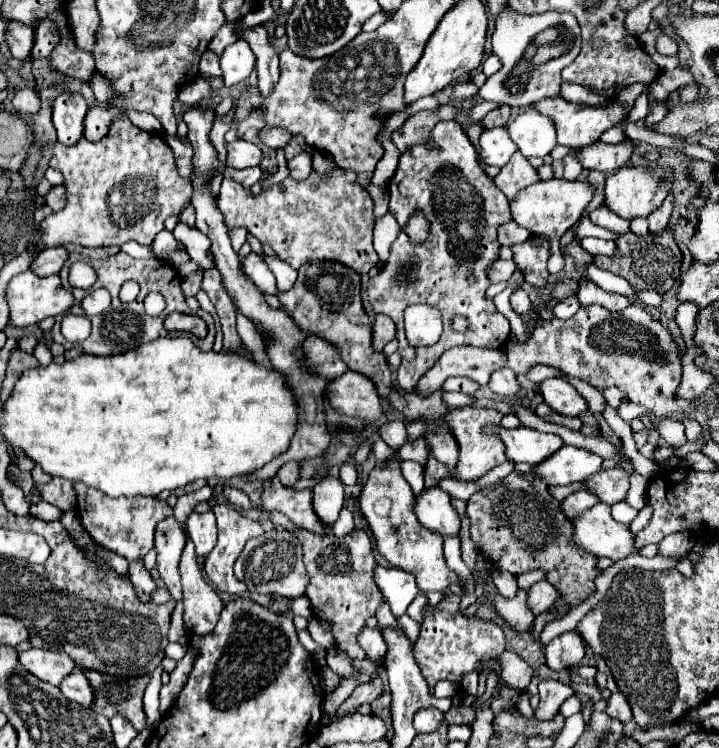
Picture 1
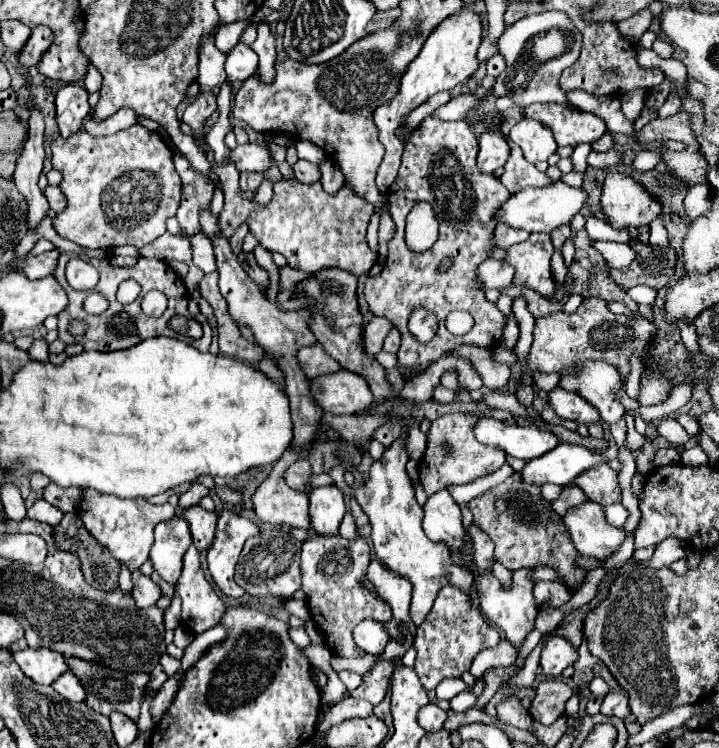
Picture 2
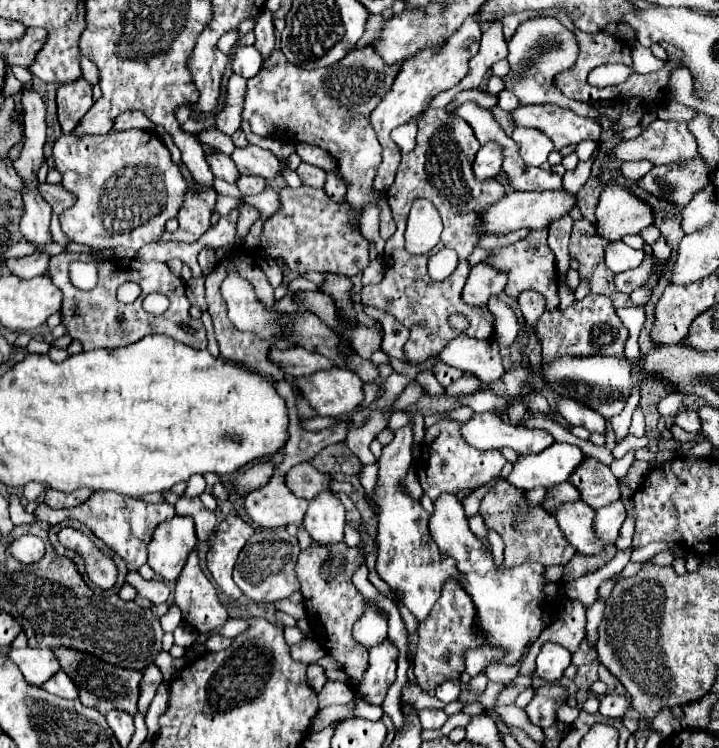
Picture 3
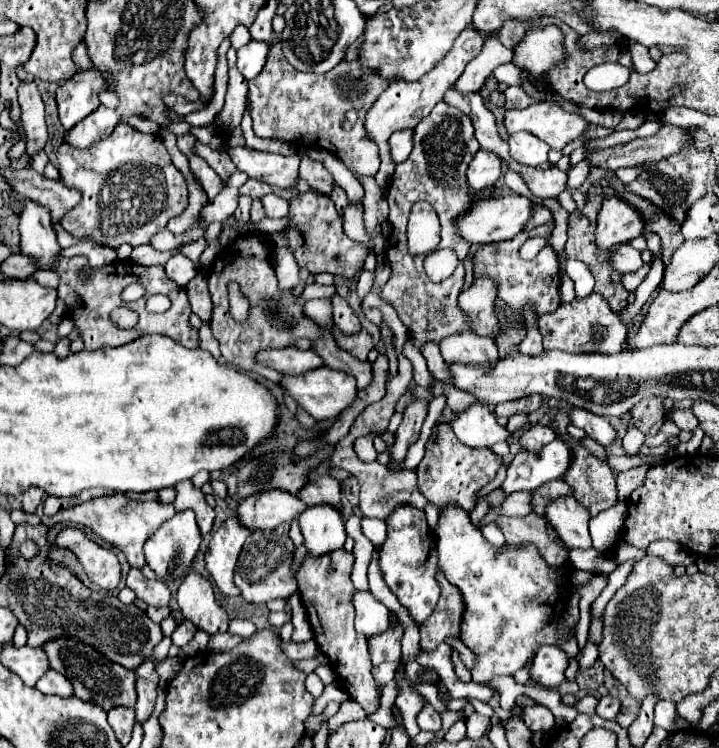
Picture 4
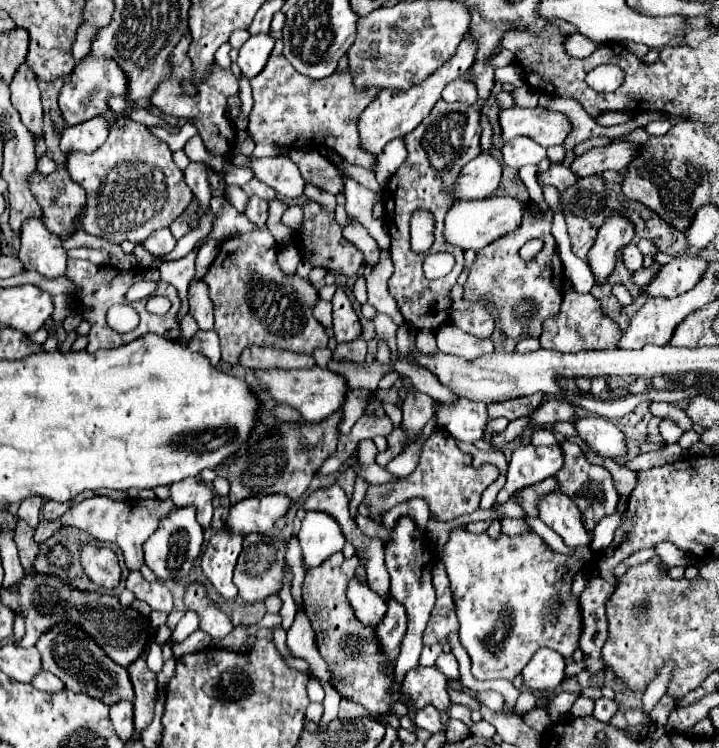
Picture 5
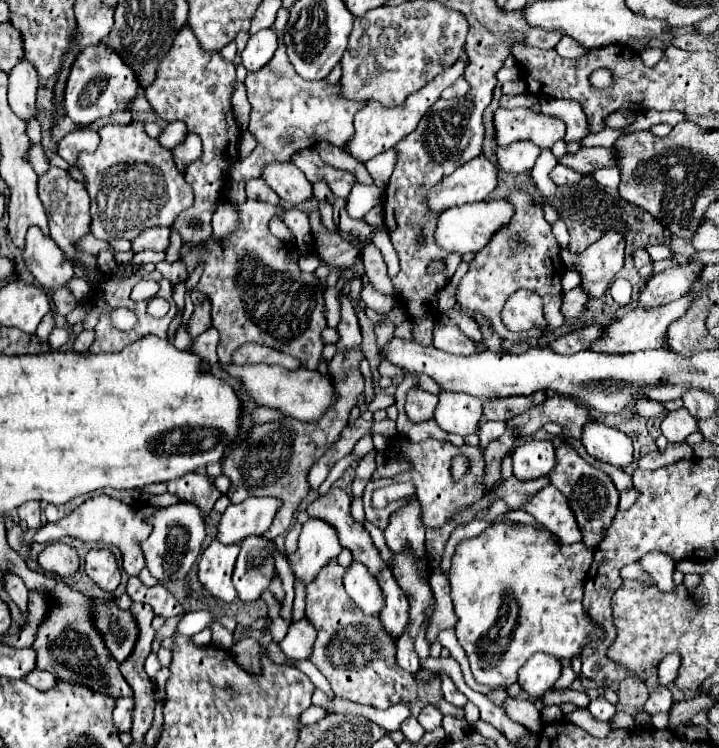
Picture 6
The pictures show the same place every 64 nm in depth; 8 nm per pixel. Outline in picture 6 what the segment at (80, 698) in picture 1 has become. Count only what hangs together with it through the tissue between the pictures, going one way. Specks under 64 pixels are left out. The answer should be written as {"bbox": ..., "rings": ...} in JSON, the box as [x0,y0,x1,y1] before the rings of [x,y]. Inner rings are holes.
{"bbox":[24,670,56,690],"rings":[[[34,670],[24,680],[28,684],[32,684],[36,690],[50,690],[56,686],[56,676],[52,676],[50,672],[44,672],[44,670]]]}

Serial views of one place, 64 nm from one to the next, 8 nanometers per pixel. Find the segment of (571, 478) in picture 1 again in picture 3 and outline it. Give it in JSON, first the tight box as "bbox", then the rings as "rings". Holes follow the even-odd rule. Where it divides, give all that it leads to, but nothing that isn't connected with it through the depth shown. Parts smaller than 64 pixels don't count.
{"bbox":[508,436,659,490],"rings":[[[626,436],[621,440],[617,446],[612,450],[612,455],[615,459],[622,458],[630,450],[639,450],[644,447],[648,447],[652,444],[656,444],[659,438],[648,438],[647,436],[635,437]],[[554,442],[540,454],[520,456],[512,474],[508,476],[508,482],[524,490],[538,486],[558,486],[572,476],[584,458],[586,456],[578,446]]]}

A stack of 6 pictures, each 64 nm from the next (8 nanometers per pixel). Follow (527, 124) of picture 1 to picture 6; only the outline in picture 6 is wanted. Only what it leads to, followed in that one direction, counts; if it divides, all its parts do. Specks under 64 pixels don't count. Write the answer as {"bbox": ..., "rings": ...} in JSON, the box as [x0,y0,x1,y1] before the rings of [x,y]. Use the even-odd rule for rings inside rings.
{"bbox":[496,140,542,172],"rings":[[[518,140],[508,146],[500,146],[496,150],[498,156],[498,168],[506,172],[526,172],[534,166],[536,158],[540,156],[542,148],[528,140]]]}

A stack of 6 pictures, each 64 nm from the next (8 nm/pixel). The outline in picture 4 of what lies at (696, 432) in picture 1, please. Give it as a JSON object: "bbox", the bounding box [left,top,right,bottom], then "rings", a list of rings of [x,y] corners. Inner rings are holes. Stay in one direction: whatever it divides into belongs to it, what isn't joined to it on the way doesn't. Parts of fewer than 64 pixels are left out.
{"bbox":[670,410,698,432],"rings":[[[672,410],[670,418],[672,418],[672,422],[676,422],[676,426],[680,430],[690,430],[692,432],[692,430],[698,428],[698,420],[696,420],[692,410]]]}

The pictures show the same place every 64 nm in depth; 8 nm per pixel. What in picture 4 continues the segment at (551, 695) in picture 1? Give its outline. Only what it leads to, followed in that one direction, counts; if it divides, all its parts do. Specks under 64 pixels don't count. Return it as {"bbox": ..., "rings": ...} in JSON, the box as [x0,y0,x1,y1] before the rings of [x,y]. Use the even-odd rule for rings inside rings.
{"bbox":[524,704,554,732],"rings":[[[532,704],[524,708],[524,724],[532,732],[548,732],[554,726],[554,716],[544,704]]]}

